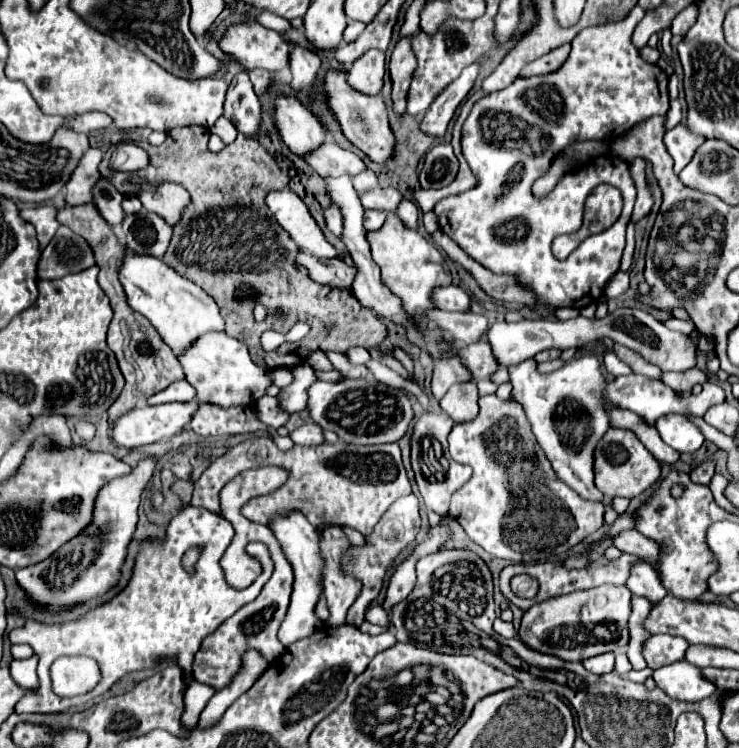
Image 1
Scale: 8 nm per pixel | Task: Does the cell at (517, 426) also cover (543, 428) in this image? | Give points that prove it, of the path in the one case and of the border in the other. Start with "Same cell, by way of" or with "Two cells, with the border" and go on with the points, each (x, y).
Two cells, with the border (515, 399), (515, 401), (518, 401), (523, 406), (524, 412), (527, 414), (528, 424), (531, 424), (534, 438), (547, 456)

